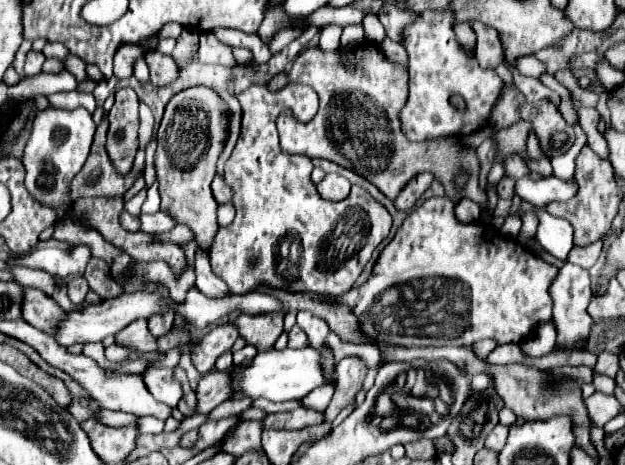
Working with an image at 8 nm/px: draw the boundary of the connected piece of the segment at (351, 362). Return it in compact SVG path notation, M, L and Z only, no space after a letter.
M345 357L343 361L337 363L335 369L335 395L325 409L325 423L333 423L333 419L339 415L339 411L355 401L355 395L361 391L363 381L367 375L367 365L359 357Z

